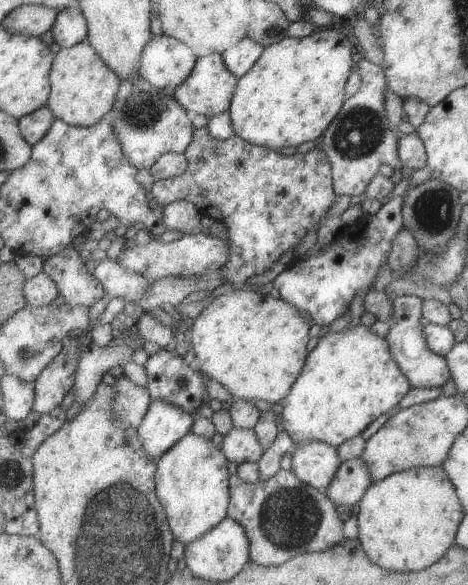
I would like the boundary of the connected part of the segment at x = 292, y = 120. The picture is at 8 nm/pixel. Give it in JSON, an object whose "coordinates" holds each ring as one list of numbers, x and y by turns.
{"coordinates":[[320,29,301,38,287,35,277,44,265,46,253,67,237,78,237,87,228,109,234,135,275,151,290,151,305,141,317,142,328,124,339,115,345,100,344,83,355,69,352,57,354,49,350,41,334,29]]}

